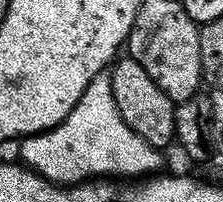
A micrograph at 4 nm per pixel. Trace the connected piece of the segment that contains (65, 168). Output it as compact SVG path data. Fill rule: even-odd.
M99 72L86 86L82 98L58 126L19 141L20 156L27 167L54 184L71 186L93 178L144 178L155 173L160 164L161 149L150 146L126 122L112 103L112 73Z

